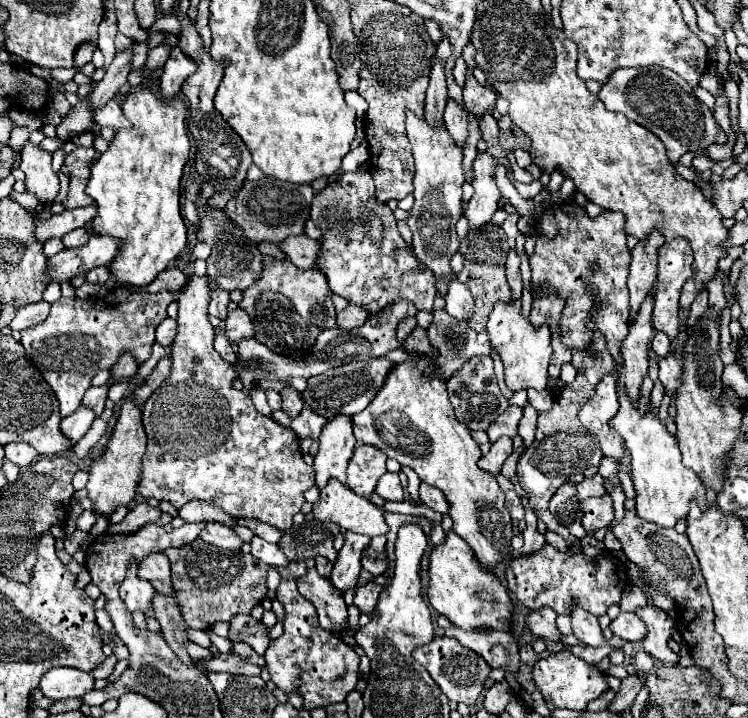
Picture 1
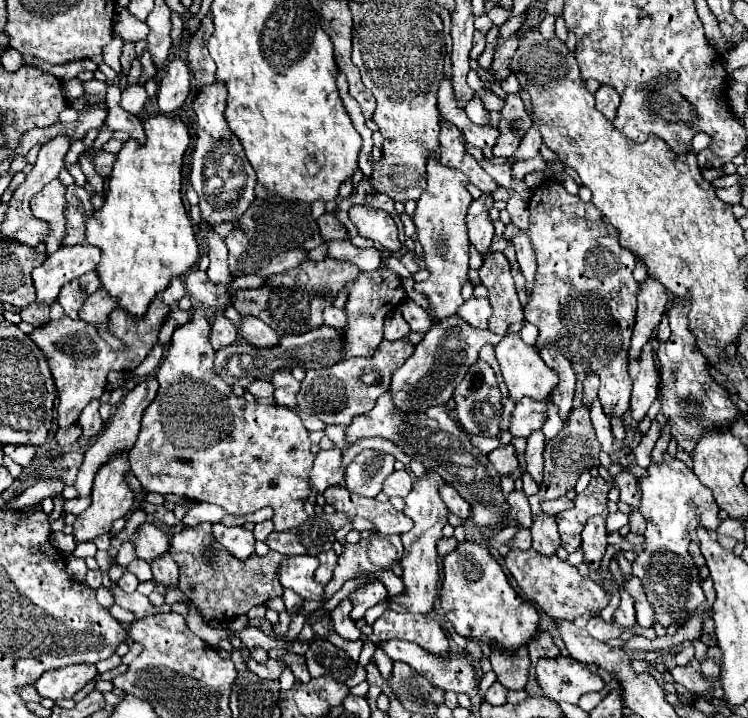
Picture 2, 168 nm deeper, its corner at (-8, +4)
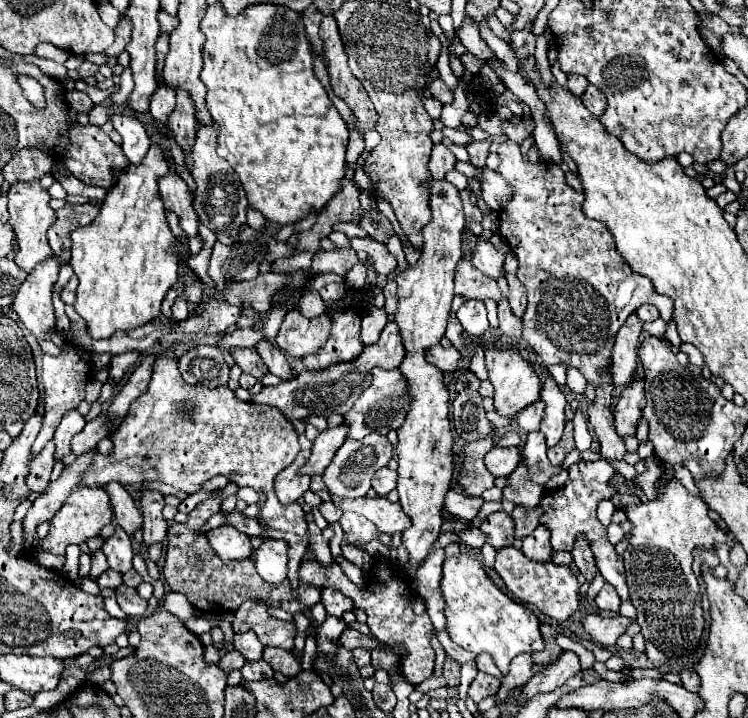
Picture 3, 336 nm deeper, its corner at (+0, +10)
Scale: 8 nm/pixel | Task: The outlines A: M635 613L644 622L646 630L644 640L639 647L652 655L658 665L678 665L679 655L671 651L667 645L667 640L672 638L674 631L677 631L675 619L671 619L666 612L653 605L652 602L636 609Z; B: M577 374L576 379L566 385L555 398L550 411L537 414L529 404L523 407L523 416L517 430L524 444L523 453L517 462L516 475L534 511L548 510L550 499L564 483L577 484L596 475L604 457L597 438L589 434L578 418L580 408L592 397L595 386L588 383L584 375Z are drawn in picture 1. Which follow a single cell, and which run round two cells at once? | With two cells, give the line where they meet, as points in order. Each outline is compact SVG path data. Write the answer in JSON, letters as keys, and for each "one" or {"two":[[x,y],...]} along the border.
{"A":"one","B":{"two":[[539,414],[536,420],[533,441],[523,450]]}}

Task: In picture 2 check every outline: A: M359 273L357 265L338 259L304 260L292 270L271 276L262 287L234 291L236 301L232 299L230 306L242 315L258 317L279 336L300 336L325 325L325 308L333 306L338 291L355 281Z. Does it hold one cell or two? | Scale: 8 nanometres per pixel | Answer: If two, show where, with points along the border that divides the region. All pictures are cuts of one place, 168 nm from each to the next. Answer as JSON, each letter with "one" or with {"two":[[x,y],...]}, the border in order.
{"A":"one"}

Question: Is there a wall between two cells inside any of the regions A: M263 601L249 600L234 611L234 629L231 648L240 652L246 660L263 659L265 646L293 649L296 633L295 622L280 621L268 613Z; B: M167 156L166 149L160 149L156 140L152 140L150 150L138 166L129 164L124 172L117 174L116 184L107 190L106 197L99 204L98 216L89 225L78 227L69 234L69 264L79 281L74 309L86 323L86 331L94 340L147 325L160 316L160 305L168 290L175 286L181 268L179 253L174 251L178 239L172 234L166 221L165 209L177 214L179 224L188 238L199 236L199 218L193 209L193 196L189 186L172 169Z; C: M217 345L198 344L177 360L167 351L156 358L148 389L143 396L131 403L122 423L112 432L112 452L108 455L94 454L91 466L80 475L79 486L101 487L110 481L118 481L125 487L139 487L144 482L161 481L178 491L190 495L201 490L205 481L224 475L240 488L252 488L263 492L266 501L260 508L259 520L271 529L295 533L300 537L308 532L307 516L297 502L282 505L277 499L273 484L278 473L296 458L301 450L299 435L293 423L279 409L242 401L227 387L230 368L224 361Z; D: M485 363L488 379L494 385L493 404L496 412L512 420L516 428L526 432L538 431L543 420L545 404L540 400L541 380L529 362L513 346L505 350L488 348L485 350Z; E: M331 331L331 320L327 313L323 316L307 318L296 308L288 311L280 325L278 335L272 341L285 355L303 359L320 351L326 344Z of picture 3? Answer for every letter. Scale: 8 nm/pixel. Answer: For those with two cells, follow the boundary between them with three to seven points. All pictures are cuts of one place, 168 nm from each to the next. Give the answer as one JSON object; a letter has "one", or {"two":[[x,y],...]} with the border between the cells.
{"A":{"two":[[236,634],[251,629],[264,646]]},"B":{"two":[[171,169],[157,181],[159,195],[165,208]]},"C":{"two":[[179,360],[179,375],[190,385],[203,385],[210,388],[220,385],[226,386]]},"D":{"two":[[539,400],[534,400],[524,406],[512,420]]},"E":"one"}

